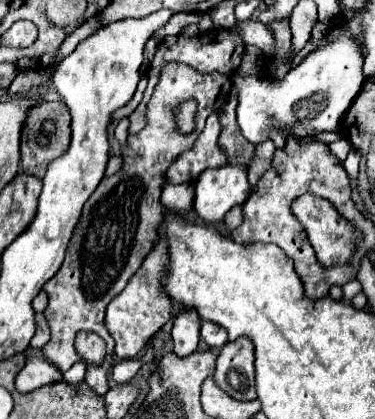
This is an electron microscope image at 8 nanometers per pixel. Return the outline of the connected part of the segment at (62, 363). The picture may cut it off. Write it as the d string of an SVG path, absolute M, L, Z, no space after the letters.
M168 63L162 69L160 83L156 85L154 95L148 103L148 125L140 133L128 135L126 143L122 145L122 169L112 177L104 177L96 191L90 195L82 209L82 217L72 233L60 271L44 285L44 291L50 297L44 315L48 319L52 339L36 353L46 357L62 373L66 373L74 363L80 361L74 347L76 333L98 333L106 343L106 357L102 365L86 363L86 383L100 395L106 395L108 391L106 375L112 367L114 357L114 339L104 325L106 307L126 287L130 277L138 271L146 255L152 251L152 241L156 239L156 229L162 219L160 193L164 185L164 173L176 157L192 149L198 137L196 133L180 135L174 131L172 109L180 101L196 99L198 115L194 131L202 131L206 125L206 117L222 107L222 103L230 95L230 89L232 81L228 75L222 73L200 75L182 63Z

